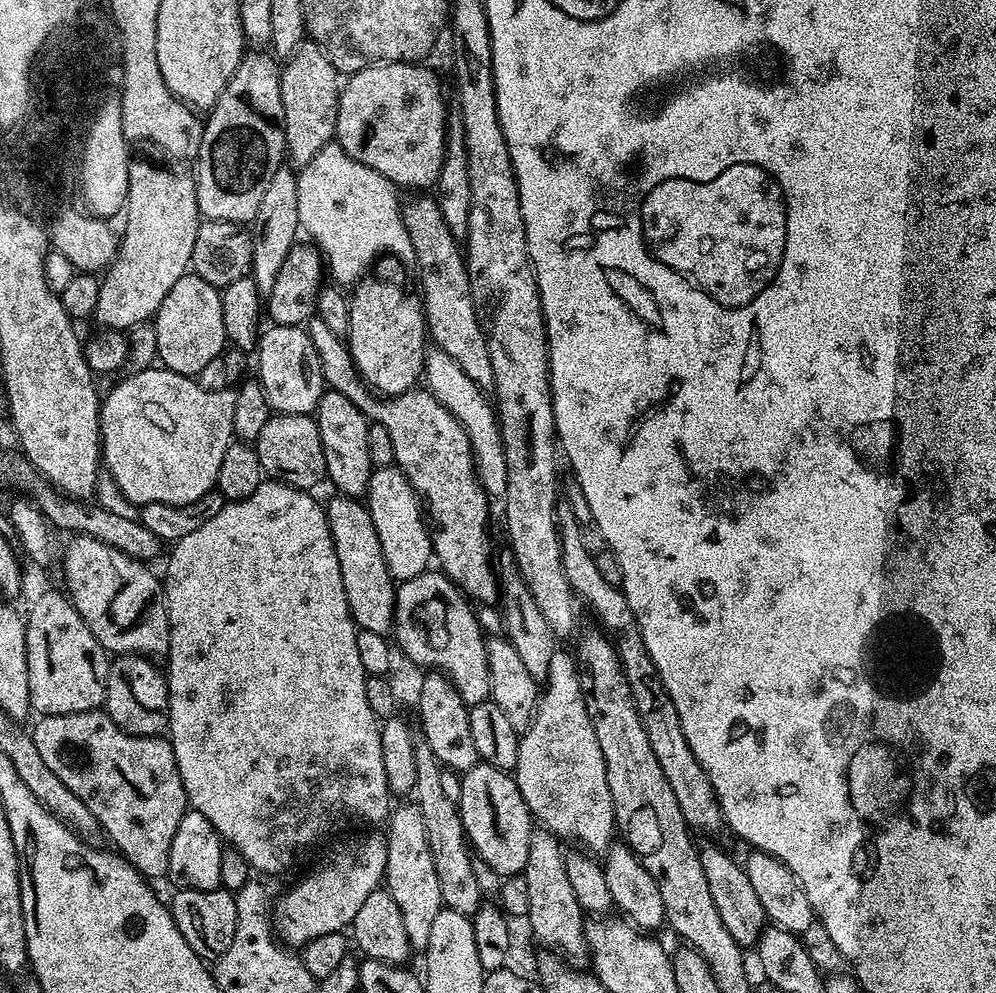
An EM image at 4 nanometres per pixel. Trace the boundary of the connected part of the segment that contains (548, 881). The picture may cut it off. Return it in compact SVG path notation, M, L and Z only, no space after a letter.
M533 829L530 838L530 849L527 854L526 866L523 875L526 878L526 887L529 890L530 910L526 917L526 923L529 924L533 934L543 942L543 947L559 952L569 961L580 962L576 960L587 957L587 940L584 936L584 911L580 903L574 896L574 890L571 889L570 880L565 874L564 850L561 850L561 841L552 835L552 833L541 829Z

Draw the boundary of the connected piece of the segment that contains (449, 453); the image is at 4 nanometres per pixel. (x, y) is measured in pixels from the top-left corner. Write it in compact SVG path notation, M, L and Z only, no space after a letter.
M317 314L308 320L306 331L310 342L314 342L314 350L318 350L318 362L322 366L325 385L331 391L350 398L350 402L354 402L354 406L358 406L358 410L362 410L362 414L367 416L369 421L386 426L386 430L390 430L390 438L394 441L395 467L404 471L406 478L420 495L427 519L431 521L434 528L436 523L436 528L440 531L436 532L435 528L431 533L432 547L439 571L443 572L453 584L459 586L464 595L473 601L481 600L479 603L484 606L495 605L498 600L498 572L494 567L494 556L492 560L492 540L488 537L490 497L480 485L480 475L476 473L476 458L472 455L472 447L464 427L438 402L438 398L434 398L432 393L423 387L417 386L408 392L387 398L373 392L354 366L345 339L333 334Z

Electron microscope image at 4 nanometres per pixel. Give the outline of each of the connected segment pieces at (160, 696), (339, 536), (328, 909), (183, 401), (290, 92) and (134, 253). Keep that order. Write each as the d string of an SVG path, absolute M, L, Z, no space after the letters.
M120 654L109 663L103 711L131 736L160 736L168 727L168 681L146 656Z
M336 494L333 497L332 501L327 501L324 513L330 526L330 538L334 538L334 554L338 554L342 590L346 590L352 621L359 630L374 630L374 634L388 636L394 618L396 584L386 566L386 558L382 558L382 545L378 543L367 503L354 496Z
M383 835L368 836L364 844L358 845L353 852L340 852L329 864L302 877L277 904L275 901L275 935L285 945L300 950L324 934L343 933L354 922L354 914L358 914L362 902L381 887L386 870L387 845Z
M163 366L144 368L125 380L120 380L100 406L100 450L102 464L107 475L118 482L118 490L130 498L134 505L150 502L166 502L182 506L198 502L216 488L218 466L222 457L234 442L234 398L236 388L225 386L218 390L206 390L199 379L183 376Z
M310 38L305 39L293 50L291 56L283 61L280 89L284 115L284 147L287 159L293 160L293 165L308 164L310 158L314 158L314 154L322 150L322 146L333 143L341 87L341 77L330 58L326 58L324 51Z
M133 159L131 161L131 163L129 163L129 166L128 166L128 202L127 202L127 204L124 205L124 207L122 209L122 221L123 220L124 220L124 232L123 232L123 228L122 228L122 235L119 237L119 240L118 240L118 249L116 251L116 259L113 260L112 263L108 265L106 271L103 273L102 279L100 280L100 289L98 290L98 306L96 307L96 315L94 317L95 323L96 322L100 323L97 325L103 326L105 329L108 329L108 330L129 330L128 328L134 327L135 324L144 324L147 322L147 320L149 323L149 321L151 321L153 319L153 317L155 317L156 311L162 306L162 298L166 297L166 294L168 294L169 291L171 289L173 289L174 284L180 278L182 278L184 275L186 275L190 272L190 269L192 267L192 255L194 254L194 242L198 235L199 226L202 221L202 217L200 215L200 207L198 206L198 198L196 197L195 179L193 179L193 177L191 175L189 175L189 173L187 176L187 174L184 172L171 172L171 170L168 168L159 168L158 165L151 164L151 162L148 160Z

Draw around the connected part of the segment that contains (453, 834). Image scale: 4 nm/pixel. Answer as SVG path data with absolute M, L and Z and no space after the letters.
M413 735L412 741L414 742L414 786L411 795L422 814L422 822L426 825L426 842L430 842L434 870L438 870L438 890L442 890L442 902L445 908L458 910L458 914L471 917L480 908L482 893L478 878L474 878L472 866L474 858L464 835L460 809L457 802L450 802L446 798L449 789L444 785L445 773L440 767L438 758L434 758L434 750L430 750L424 735Z

